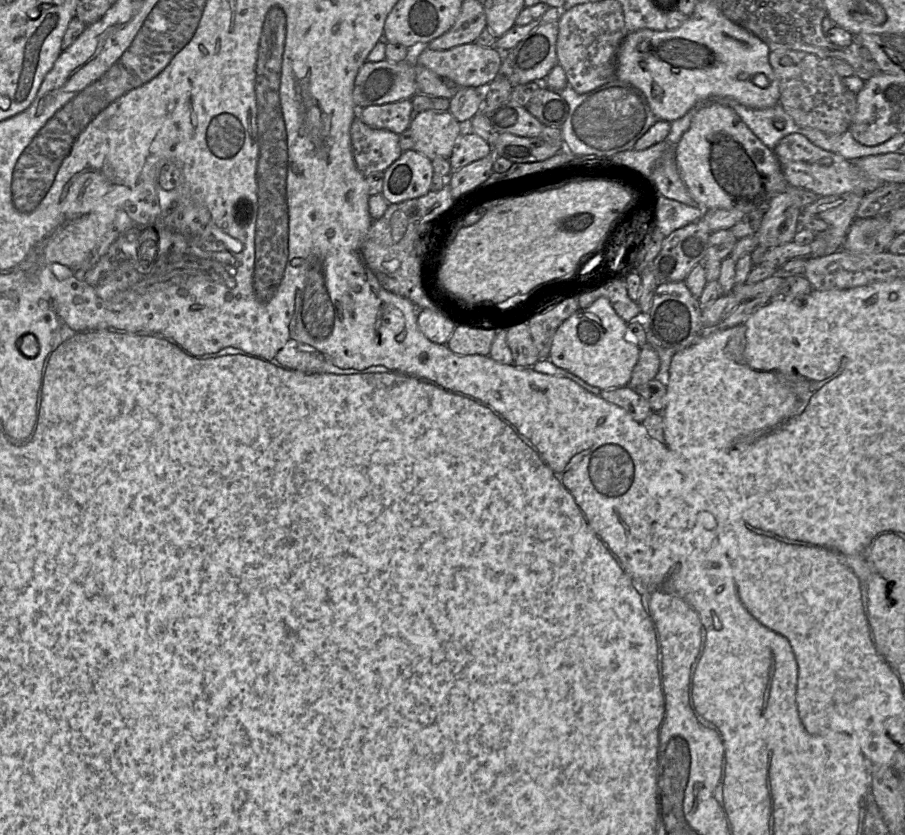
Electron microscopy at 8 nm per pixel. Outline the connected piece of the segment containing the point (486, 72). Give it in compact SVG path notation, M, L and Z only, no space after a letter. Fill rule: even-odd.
M473 43L455 46L448 50L420 49L417 55L411 55L414 63L421 65L435 74L449 79L460 87L481 87L489 84L498 75L501 68L501 55L494 47L484 47Z

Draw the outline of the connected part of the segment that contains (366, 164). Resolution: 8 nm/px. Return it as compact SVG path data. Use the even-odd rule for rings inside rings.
M357 115L350 127L353 159L357 169L366 177L373 172L384 172L402 154L399 135L386 129L374 129L366 125Z

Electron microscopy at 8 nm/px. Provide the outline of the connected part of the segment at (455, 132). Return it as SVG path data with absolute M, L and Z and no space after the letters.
M426 110L418 113L410 122L413 150L431 161L449 158L454 145L461 135L461 123L447 111Z

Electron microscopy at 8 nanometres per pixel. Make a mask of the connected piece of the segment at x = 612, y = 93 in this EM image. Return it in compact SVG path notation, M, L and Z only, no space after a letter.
M619 79L584 94L577 93L569 85L555 92L558 92L569 106L568 116L560 129L567 148L576 156L610 157L633 149L637 140L658 120L645 95Z

